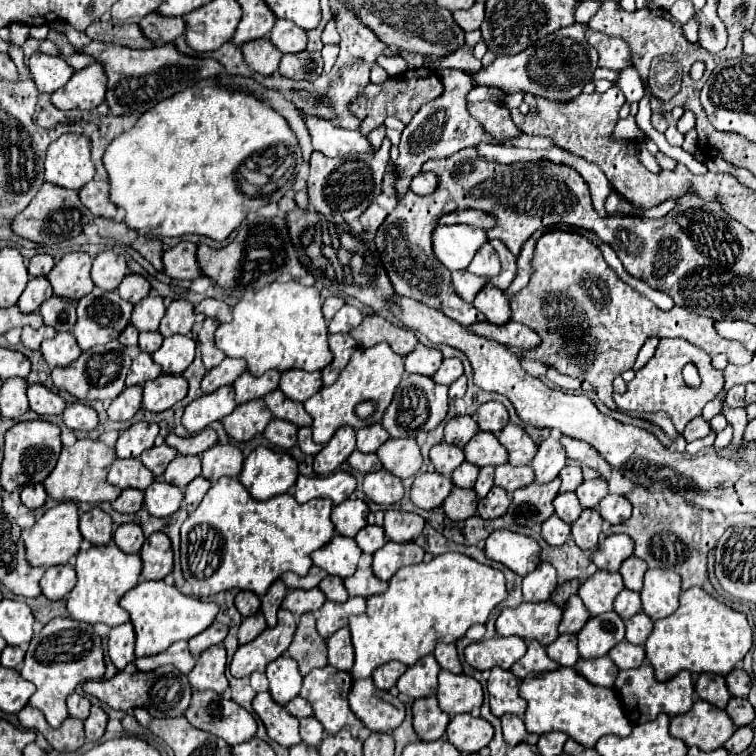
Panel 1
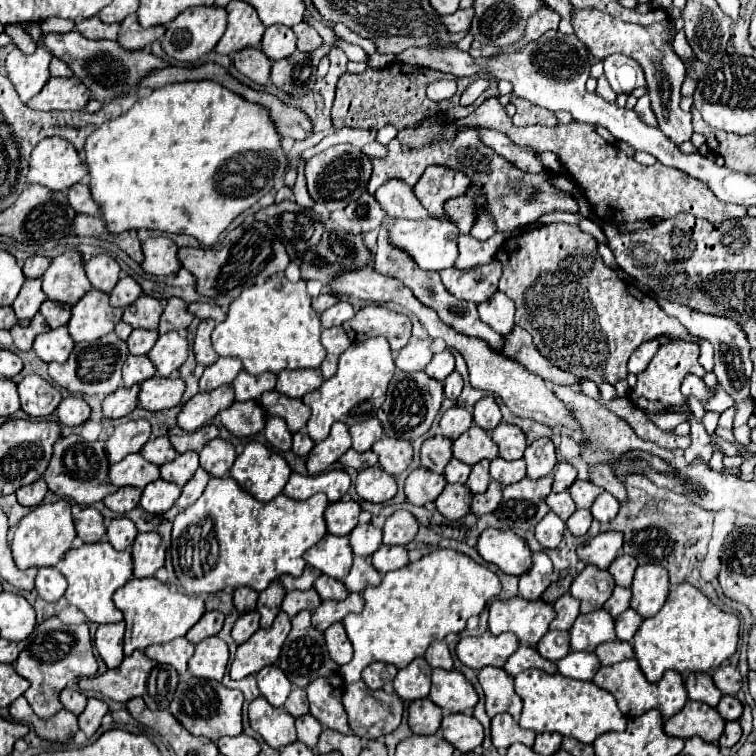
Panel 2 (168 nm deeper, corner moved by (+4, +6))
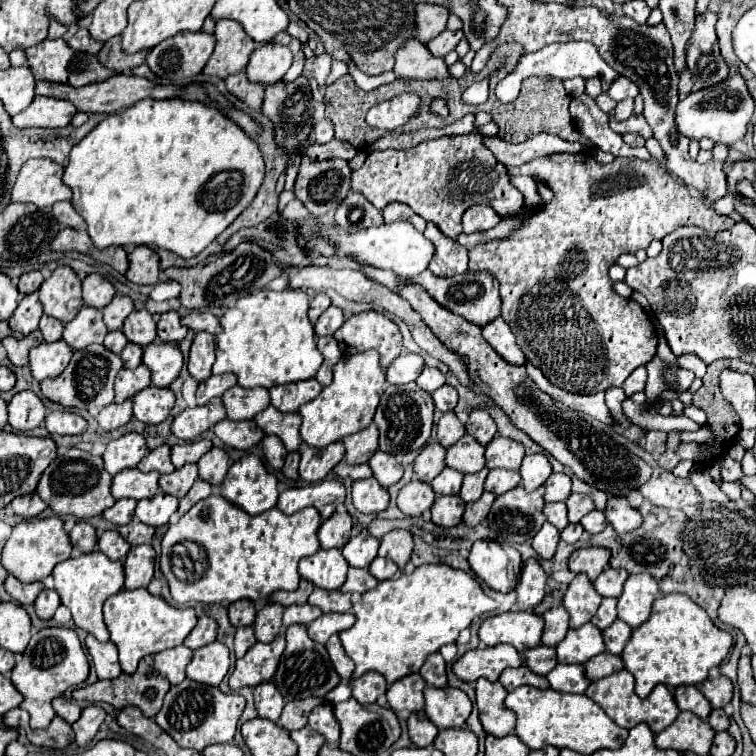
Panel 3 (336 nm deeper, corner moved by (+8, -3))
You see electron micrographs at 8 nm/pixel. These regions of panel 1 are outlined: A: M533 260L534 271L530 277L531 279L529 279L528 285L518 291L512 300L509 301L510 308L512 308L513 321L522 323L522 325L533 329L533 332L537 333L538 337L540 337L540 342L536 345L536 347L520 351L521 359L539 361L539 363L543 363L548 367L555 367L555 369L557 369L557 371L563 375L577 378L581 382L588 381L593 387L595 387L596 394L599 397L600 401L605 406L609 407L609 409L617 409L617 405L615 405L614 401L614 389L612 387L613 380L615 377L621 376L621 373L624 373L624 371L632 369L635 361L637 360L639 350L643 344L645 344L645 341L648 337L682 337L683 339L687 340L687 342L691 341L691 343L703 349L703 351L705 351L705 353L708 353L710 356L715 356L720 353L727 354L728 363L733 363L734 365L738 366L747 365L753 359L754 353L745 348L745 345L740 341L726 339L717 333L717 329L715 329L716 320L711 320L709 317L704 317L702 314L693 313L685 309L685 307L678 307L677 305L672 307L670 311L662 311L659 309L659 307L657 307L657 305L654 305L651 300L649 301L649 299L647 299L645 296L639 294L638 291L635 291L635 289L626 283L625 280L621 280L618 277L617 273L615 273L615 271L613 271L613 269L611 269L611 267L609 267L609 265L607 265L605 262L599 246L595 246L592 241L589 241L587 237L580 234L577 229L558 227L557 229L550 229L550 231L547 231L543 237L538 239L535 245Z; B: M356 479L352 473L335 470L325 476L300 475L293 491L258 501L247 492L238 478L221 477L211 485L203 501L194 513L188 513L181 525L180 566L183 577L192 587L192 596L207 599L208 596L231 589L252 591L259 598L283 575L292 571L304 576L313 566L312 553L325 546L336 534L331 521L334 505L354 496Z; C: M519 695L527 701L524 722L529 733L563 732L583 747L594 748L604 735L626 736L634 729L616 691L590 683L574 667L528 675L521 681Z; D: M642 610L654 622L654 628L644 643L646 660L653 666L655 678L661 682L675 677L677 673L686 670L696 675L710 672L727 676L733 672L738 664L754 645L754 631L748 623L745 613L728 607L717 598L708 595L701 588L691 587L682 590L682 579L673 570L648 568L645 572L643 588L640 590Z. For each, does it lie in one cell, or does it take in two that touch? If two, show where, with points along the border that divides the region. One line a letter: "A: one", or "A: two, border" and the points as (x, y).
A: one
B: two, border (291, 492), (298, 502), (305, 502), (316, 497), (328, 497), (334, 504)
C: one
D: two, border (682, 590), (679, 595), (678, 607), (669, 616), (653, 621)

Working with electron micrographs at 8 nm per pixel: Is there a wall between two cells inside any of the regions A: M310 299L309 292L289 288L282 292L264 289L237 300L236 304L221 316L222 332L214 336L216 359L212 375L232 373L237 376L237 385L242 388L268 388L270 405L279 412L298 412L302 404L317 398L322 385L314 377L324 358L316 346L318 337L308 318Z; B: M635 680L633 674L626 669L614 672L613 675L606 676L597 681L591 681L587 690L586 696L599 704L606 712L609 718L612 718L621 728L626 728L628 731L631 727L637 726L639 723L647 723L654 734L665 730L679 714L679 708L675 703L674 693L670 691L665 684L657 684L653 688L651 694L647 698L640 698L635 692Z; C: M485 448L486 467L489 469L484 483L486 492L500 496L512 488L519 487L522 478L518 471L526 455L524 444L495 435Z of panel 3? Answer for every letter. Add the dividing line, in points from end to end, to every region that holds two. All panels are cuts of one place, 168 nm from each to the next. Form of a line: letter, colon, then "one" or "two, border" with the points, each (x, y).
A: two, border (313, 377), (279, 383), (272, 385), (268, 389)
B: one
C: two, border (489, 470), (492, 468), (504, 468), (517, 471)

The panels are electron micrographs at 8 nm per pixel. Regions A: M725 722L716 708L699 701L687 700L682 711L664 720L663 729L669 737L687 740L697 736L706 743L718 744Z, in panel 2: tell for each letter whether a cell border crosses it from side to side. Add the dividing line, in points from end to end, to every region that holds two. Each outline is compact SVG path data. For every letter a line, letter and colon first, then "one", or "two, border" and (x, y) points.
A: one

